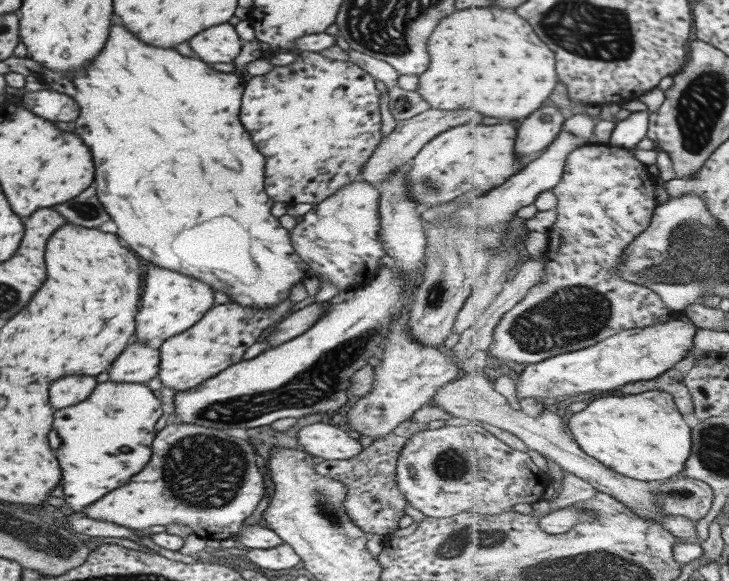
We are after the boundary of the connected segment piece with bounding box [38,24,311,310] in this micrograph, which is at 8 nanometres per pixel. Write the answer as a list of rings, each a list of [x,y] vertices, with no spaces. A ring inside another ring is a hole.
[[[113,24],[109,28],[109,38],[107,38],[101,54],[97,54],[97,58],[93,60],[93,66],[89,66],[89,70],[85,70],[83,74],[71,74],[71,76],[69,74],[53,74],[53,70],[45,70],[45,66],[40,66],[40,68],[38,78],[47,89],[67,94],[79,104],[79,116],[73,122],[73,126],[75,126],[73,132],[81,138],[81,142],[91,152],[91,158],[95,164],[95,190],[97,190],[99,202],[105,206],[105,212],[115,222],[117,236],[121,240],[125,240],[125,244],[131,250],[135,250],[137,256],[145,258],[147,262],[151,262],[159,268],[197,278],[199,282],[209,286],[214,292],[225,294],[230,302],[235,302],[239,306],[261,308],[261,310],[283,302],[291,287],[311,274],[306,262],[303,262],[293,250],[288,231],[279,226],[280,223],[277,222],[275,216],[269,214],[269,208],[273,202],[263,192],[263,158],[253,148],[249,134],[243,130],[243,126],[239,124],[239,118],[237,118],[237,110],[240,109],[239,104],[244,87],[242,77],[233,73],[216,71],[201,60],[183,58],[175,50],[161,50],[161,48],[145,46],[117,24]]]

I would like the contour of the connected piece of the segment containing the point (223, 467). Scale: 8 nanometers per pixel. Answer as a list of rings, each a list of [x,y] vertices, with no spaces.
[[[169,421],[161,431],[156,432],[155,440],[151,442],[151,458],[147,466],[137,476],[133,474],[127,484],[99,497],[93,504],[83,507],[81,512],[87,518],[113,522],[135,533],[150,526],[181,524],[188,526],[199,538],[230,538],[240,530],[243,520],[263,498],[263,477],[255,464],[253,449],[248,441],[231,437],[226,431]]]

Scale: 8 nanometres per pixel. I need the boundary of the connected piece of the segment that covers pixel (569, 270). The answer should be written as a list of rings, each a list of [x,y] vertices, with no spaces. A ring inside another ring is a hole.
[[[587,144],[583,147],[576,148],[575,151],[571,152],[571,155],[567,158],[564,174],[561,182],[557,184],[556,188],[553,188],[553,193],[557,197],[558,204],[556,208],[556,214],[558,217],[554,222],[554,225],[549,229],[550,243],[545,252],[546,261],[546,274],[541,284],[537,284],[529,292],[529,295],[519,305],[514,306],[501,320],[499,326],[495,330],[494,342],[490,346],[490,350],[486,357],[486,366],[497,370],[497,364],[499,364],[500,370],[507,370],[505,366],[509,364],[537,364],[537,362],[543,362],[548,358],[553,358],[558,354],[567,354],[567,352],[573,352],[575,350],[583,350],[590,346],[596,345],[597,343],[625,330],[629,329],[642,329],[647,326],[653,326],[655,324],[669,321],[671,317],[681,317],[686,315],[683,311],[675,312],[671,308],[667,308],[662,302],[662,299],[649,288],[636,285],[629,280],[623,280],[619,276],[619,268],[623,266],[623,256],[625,249],[639,237],[639,235],[645,233],[645,230],[649,229],[650,223],[652,222],[653,216],[656,212],[657,203],[655,202],[655,188],[653,188],[653,179],[657,176],[652,176],[647,172],[647,166],[641,163],[640,160],[632,154],[631,149],[624,149],[615,145],[599,145],[599,144]],[[577,288],[591,288],[593,292],[597,294],[603,294],[603,296],[585,296],[583,290],[577,290]]]

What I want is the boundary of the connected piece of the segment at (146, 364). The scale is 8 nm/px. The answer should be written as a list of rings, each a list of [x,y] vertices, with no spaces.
[[[130,341],[129,346],[111,362],[108,380],[111,382],[139,382],[147,384],[155,378],[159,366],[159,352],[147,344]]]

